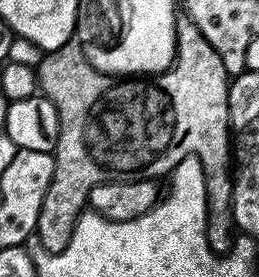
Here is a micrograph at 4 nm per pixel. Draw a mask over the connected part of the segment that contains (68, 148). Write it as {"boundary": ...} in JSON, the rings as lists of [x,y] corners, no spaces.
{"boundary":[[[181,18],[176,21],[177,25],[177,53],[165,72],[157,75],[150,75],[148,78],[118,78],[116,75],[109,75],[100,72],[87,60],[82,52],[82,45],[77,42],[64,44],[59,50],[44,53],[41,57],[41,63],[36,66],[37,87],[40,95],[45,96],[51,102],[51,106],[55,106],[55,110],[59,114],[59,138],[57,146],[53,149],[51,155],[53,158],[53,181],[47,186],[47,194],[43,198],[43,206],[39,210],[39,218],[37,219],[37,231],[35,240],[38,240],[45,252],[52,254],[55,252],[66,251],[71,242],[71,234],[74,228],[78,227],[79,220],[77,215],[86,211],[89,202],[89,192],[95,186],[100,184],[112,184],[118,180],[143,180],[147,174],[155,174],[153,172],[164,168],[165,164],[181,164],[188,156],[197,156],[197,160],[201,163],[199,169],[200,175],[205,182],[205,201],[209,207],[209,249],[218,254],[228,254],[233,251],[235,243],[235,225],[233,222],[233,169],[231,167],[231,129],[229,127],[229,86],[231,77],[229,71],[223,66],[223,58],[219,58],[219,54],[215,54],[215,46],[211,46],[211,42],[207,42],[207,38],[203,38],[203,30],[199,30],[199,26],[195,26],[195,22],[188,18]]]}

